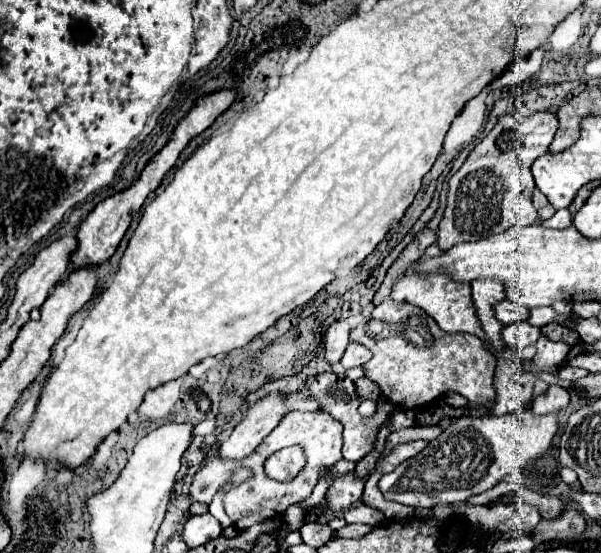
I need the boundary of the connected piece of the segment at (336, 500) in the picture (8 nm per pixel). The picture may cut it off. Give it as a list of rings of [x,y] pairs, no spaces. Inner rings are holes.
[[[355,473],[337,477],[327,491],[327,509],[347,509],[355,501],[362,500],[363,485],[367,479],[357,479]]]

